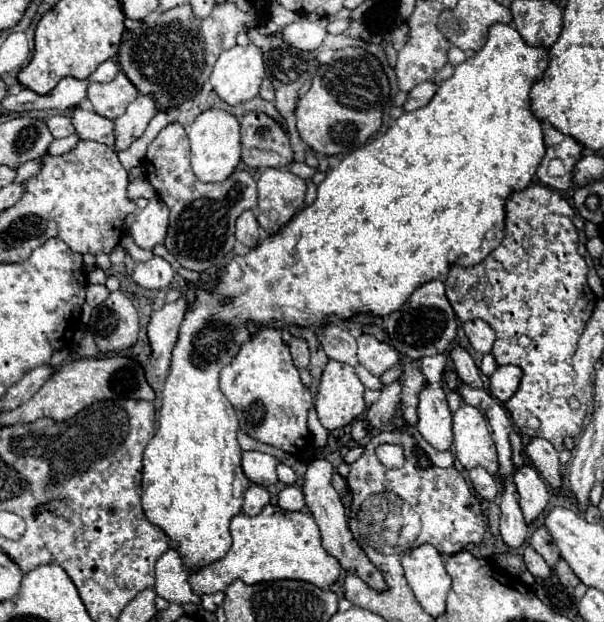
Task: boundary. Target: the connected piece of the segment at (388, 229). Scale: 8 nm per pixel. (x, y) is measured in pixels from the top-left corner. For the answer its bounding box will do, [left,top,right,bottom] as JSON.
[141,23,549,571]

